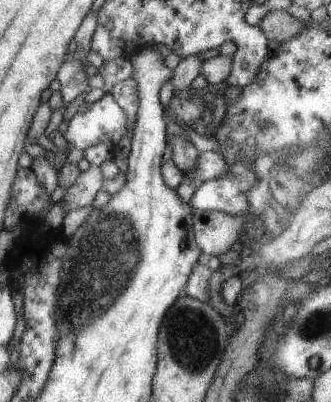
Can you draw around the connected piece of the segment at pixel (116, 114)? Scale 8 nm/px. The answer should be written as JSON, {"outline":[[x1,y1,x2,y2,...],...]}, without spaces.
{"outline":[[109,93,93,103,82,103,68,121,63,133,69,148,84,150,89,146,110,142,115,145,127,130,124,111]]}

